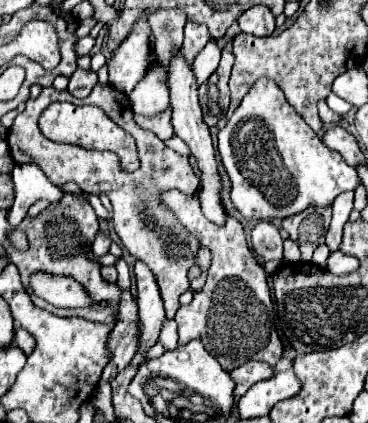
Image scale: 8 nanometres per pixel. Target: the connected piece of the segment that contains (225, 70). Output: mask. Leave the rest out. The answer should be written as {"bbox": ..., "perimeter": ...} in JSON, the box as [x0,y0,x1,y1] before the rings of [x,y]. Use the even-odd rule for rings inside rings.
{"bbox":[200,50,234,128],"perimeter":[[[222,50],[222,60],[216,72],[200,86],[200,106],[204,112],[204,122],[212,128],[226,114],[230,104],[228,78],[232,72],[234,54],[230,50]]]}

